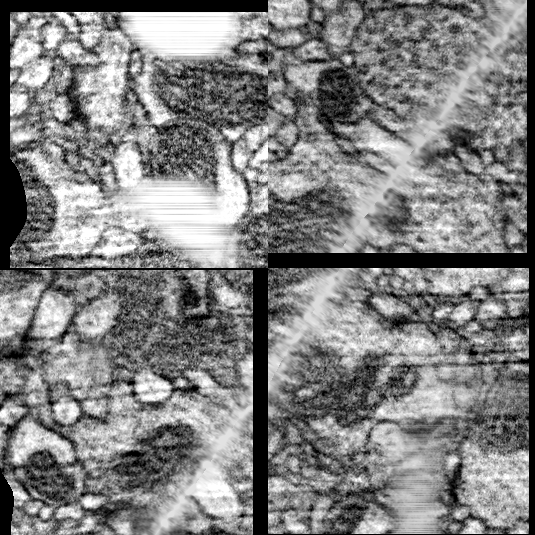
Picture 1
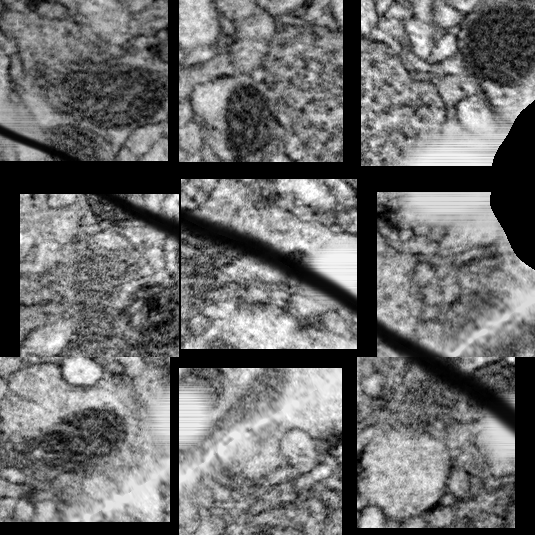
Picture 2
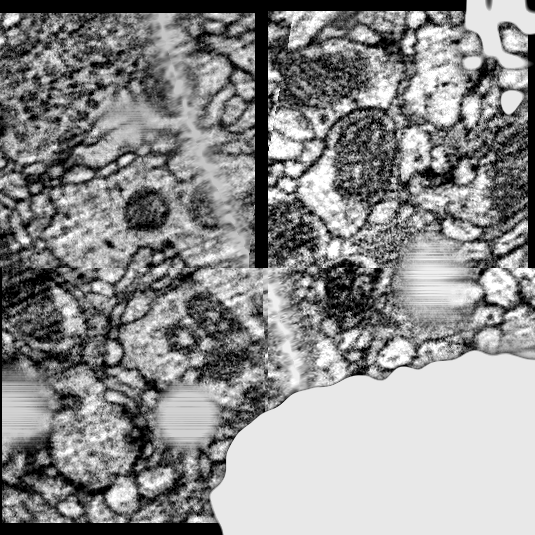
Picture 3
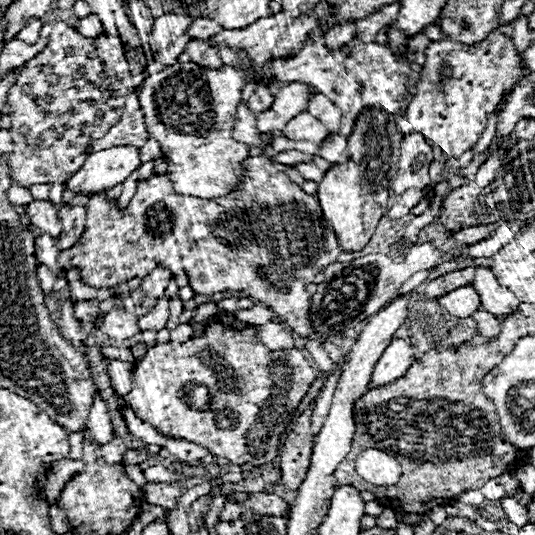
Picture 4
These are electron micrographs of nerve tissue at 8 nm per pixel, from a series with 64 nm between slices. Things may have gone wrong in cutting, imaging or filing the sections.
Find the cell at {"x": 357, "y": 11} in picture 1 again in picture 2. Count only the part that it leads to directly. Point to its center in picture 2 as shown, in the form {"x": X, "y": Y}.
{"x": 246, "y": 55}

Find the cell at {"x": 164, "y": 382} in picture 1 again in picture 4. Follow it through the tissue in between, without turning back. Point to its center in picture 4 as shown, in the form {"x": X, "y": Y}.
{"x": 397, "y": 356}

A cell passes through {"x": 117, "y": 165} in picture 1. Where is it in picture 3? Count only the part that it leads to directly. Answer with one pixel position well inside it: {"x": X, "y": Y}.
{"x": 415, "y": 147}

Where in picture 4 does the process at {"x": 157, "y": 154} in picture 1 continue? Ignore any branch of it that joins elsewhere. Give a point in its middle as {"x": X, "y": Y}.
{"x": 354, "y": 201}

